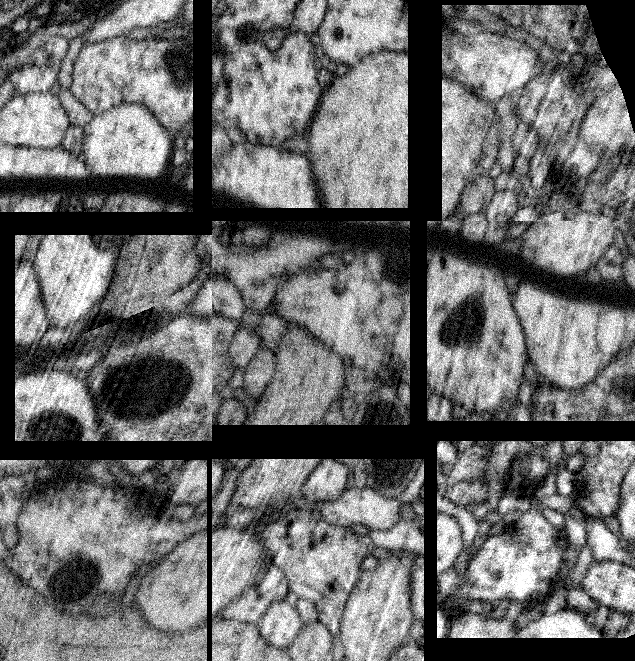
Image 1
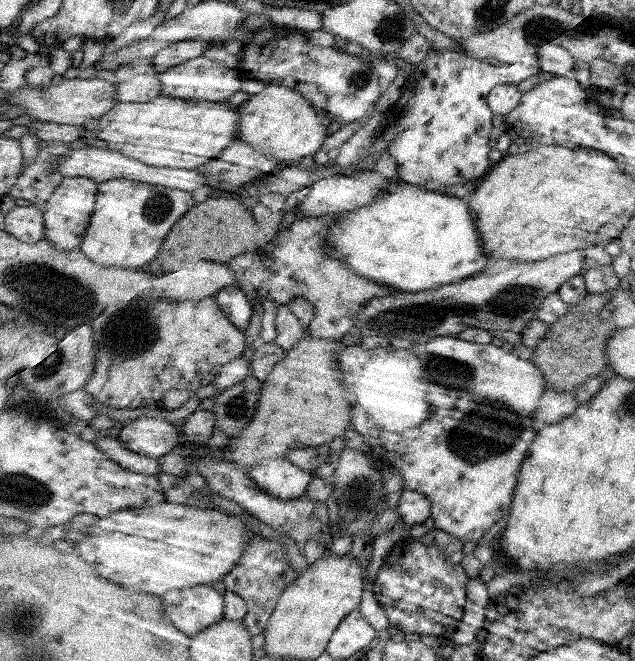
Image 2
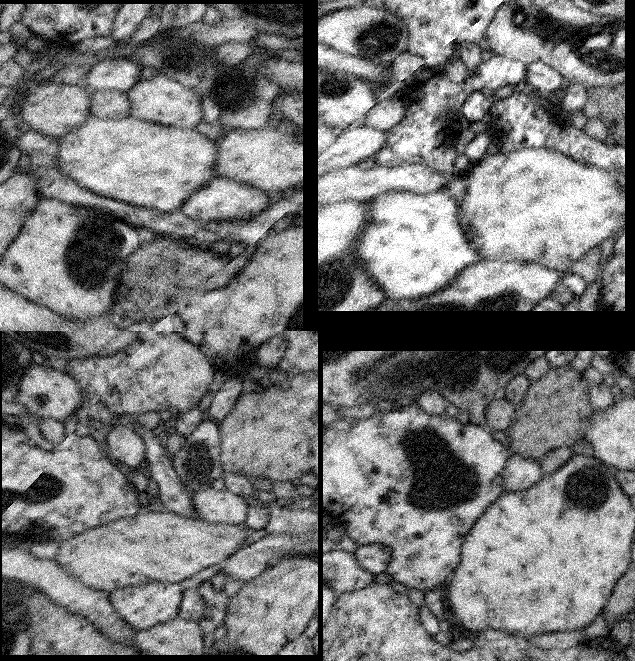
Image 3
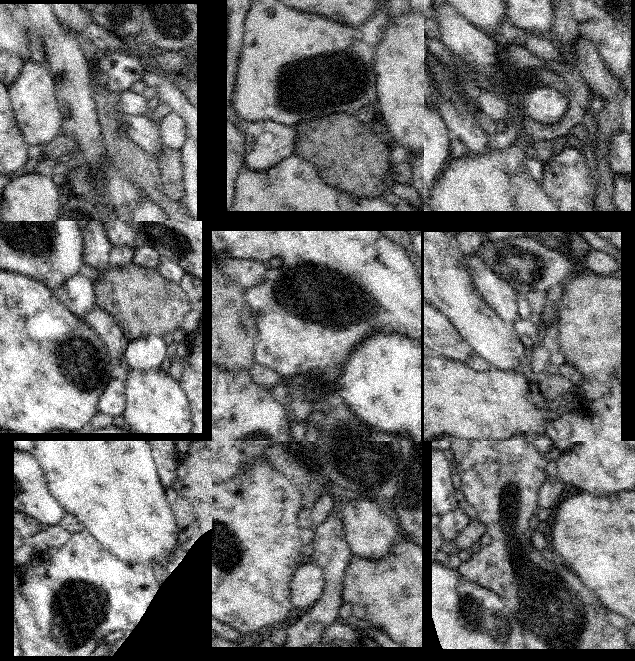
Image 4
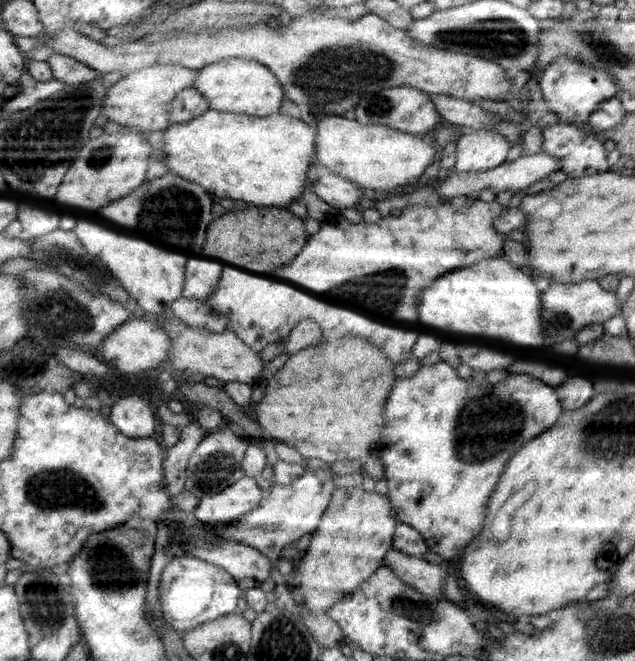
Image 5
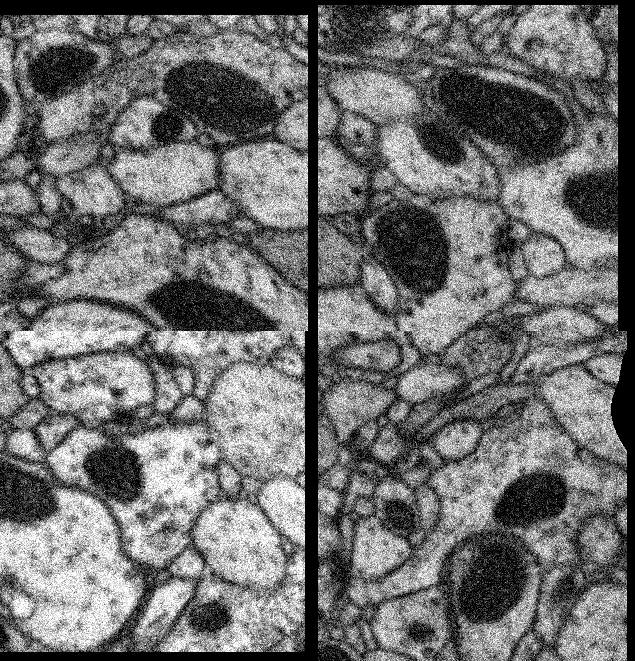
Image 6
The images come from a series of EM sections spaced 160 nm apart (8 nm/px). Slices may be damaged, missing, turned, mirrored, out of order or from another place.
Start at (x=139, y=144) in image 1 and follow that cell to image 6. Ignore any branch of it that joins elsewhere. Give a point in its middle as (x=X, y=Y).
(x=175, y=172)

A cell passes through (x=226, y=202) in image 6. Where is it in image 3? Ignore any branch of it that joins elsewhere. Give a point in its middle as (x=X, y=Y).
(x=220, y=200)

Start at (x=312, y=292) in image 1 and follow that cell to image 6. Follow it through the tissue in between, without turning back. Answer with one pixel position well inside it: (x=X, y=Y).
(x=160, y=477)

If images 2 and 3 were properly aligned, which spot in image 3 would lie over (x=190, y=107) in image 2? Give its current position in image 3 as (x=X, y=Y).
(x=145, y=132)

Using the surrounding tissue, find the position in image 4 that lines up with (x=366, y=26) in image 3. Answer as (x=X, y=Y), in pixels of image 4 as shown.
(x=145, y=207)

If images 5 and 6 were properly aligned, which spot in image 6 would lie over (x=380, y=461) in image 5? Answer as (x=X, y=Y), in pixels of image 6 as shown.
(x=226, y=485)

